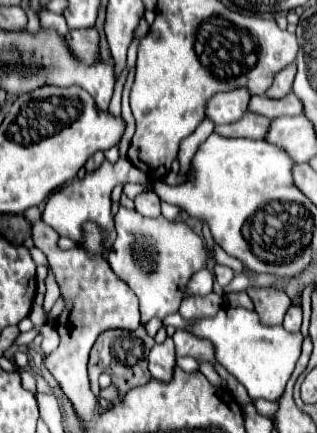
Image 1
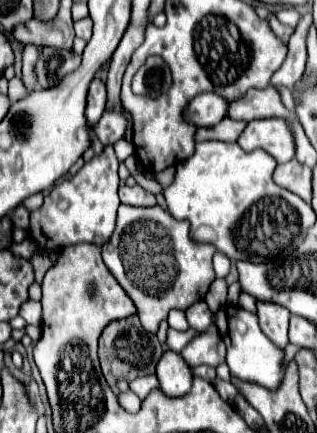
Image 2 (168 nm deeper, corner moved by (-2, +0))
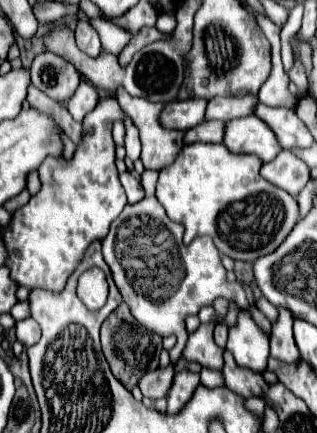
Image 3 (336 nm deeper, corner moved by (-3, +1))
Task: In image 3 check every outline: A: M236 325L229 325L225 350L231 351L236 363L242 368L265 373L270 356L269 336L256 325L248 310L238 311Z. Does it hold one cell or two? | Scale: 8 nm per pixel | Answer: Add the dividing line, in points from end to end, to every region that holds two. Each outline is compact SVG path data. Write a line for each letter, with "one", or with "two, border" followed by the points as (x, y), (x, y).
A: one

